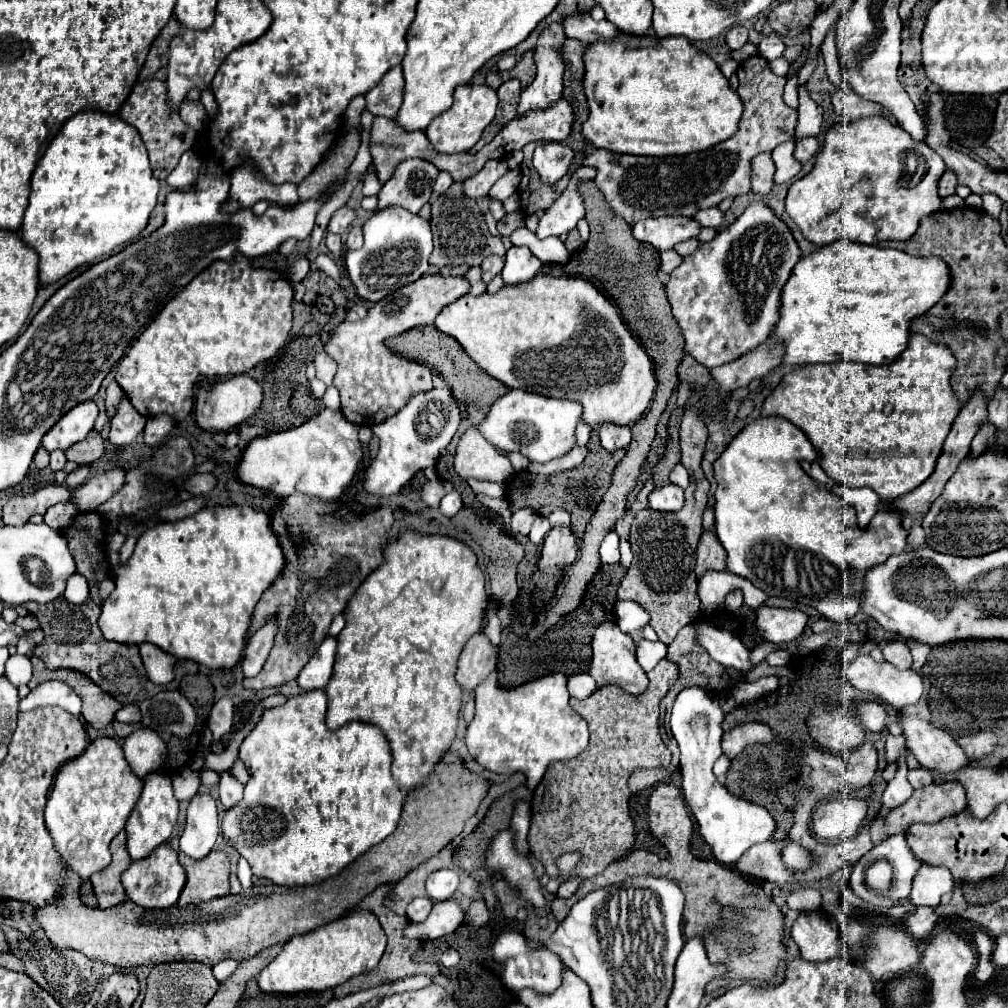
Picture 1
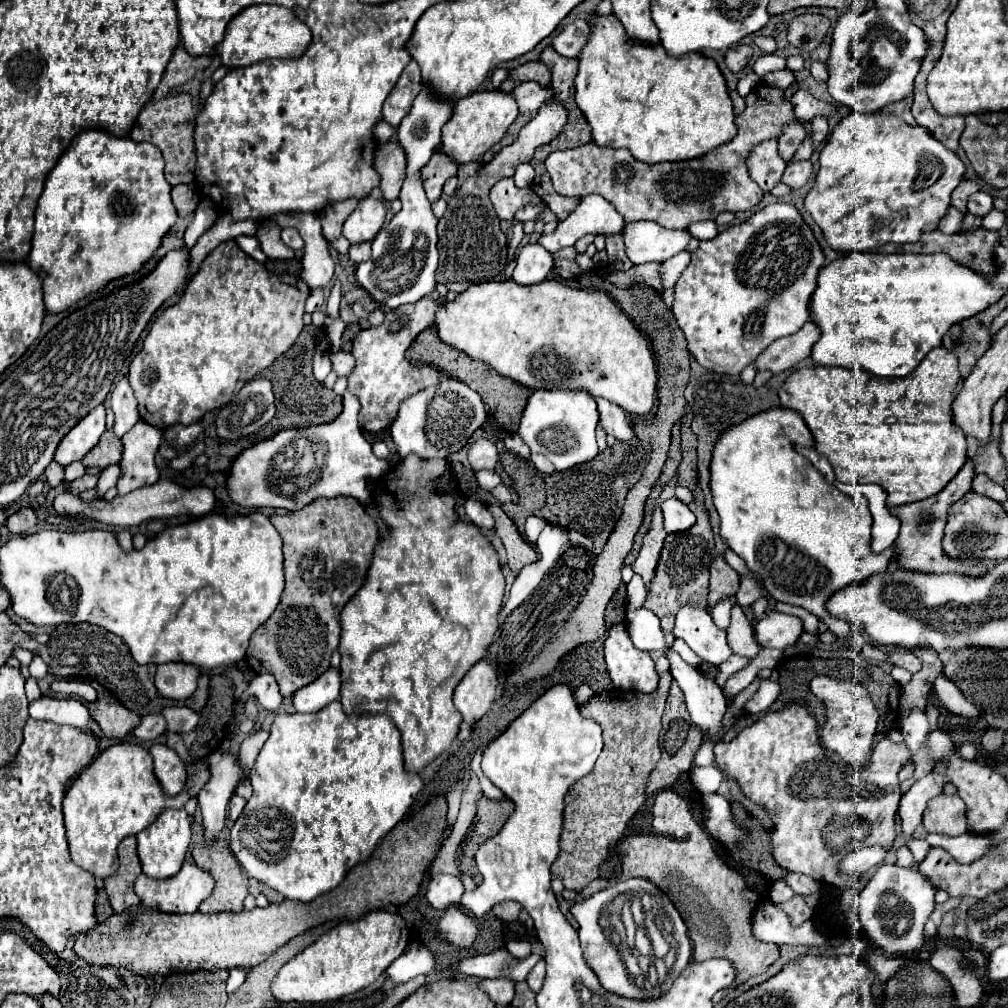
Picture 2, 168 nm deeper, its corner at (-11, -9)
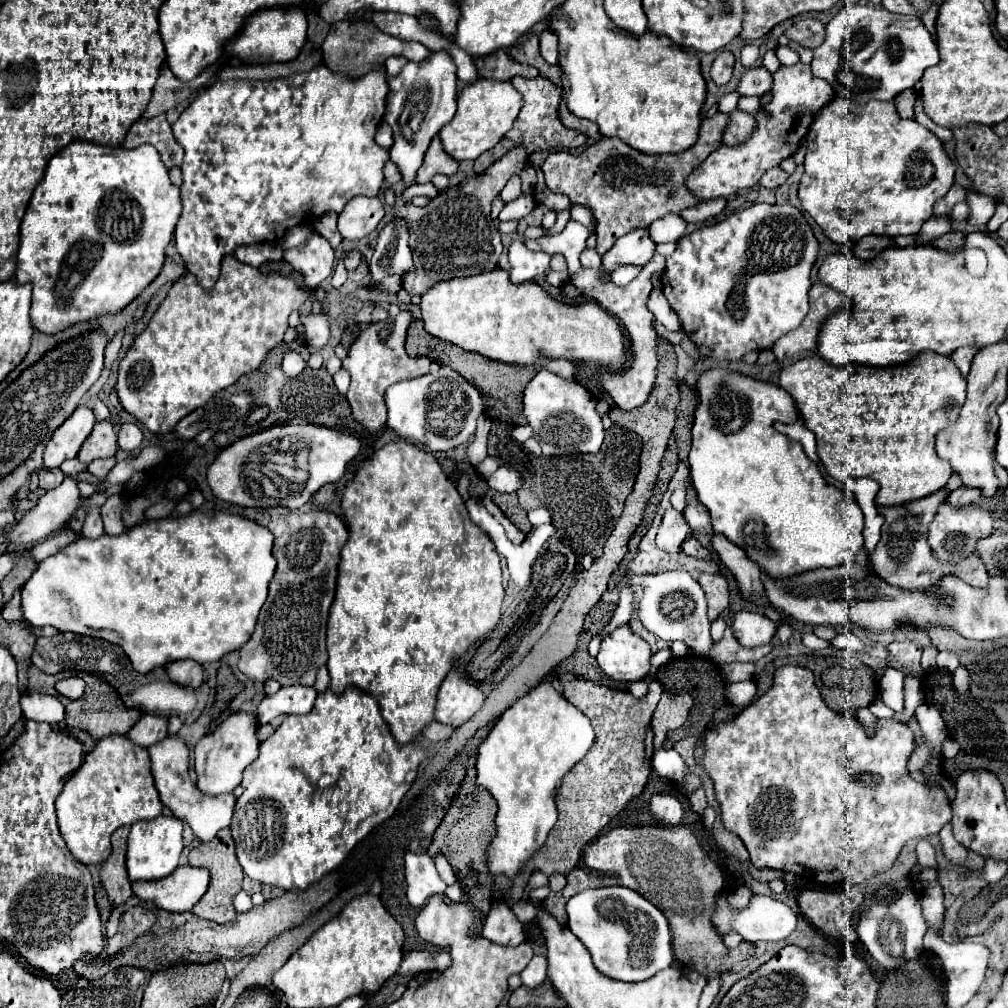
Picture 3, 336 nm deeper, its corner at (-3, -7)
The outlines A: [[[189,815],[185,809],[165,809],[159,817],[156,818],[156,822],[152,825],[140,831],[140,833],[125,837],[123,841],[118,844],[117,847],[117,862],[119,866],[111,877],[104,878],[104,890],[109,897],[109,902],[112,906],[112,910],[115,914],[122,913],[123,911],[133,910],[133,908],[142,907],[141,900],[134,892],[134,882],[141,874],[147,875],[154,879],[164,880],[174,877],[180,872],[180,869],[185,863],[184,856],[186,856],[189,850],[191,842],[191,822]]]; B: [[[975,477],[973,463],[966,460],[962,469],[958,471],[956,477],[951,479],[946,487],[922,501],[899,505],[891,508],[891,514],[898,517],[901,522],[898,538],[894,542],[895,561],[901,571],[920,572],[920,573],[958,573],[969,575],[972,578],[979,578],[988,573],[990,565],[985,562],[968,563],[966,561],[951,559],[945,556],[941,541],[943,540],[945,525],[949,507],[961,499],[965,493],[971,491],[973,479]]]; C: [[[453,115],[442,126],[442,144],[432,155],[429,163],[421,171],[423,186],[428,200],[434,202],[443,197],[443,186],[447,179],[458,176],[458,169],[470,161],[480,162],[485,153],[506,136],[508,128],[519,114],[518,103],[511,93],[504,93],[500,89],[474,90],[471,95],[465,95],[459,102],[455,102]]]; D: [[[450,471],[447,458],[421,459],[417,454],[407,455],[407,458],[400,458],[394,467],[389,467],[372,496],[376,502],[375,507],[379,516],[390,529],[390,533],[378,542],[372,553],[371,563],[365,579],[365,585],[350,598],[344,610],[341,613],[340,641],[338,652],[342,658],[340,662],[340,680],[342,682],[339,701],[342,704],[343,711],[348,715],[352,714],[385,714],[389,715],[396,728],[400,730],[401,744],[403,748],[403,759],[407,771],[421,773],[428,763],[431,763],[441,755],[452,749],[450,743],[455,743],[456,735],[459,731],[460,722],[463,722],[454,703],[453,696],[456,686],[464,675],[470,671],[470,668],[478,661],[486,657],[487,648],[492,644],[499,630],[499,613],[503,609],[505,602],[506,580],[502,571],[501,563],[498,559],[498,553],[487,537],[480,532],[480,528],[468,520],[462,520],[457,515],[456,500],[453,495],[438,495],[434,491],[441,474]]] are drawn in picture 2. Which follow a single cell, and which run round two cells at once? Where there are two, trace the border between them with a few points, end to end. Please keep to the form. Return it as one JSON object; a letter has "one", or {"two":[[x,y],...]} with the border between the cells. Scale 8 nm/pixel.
{"A":{"two":[[135,836],[136,851],[142,873]]},"B":"one","C":{"two":[[440,148],[450,157],[460,166]]},"D":"one"}

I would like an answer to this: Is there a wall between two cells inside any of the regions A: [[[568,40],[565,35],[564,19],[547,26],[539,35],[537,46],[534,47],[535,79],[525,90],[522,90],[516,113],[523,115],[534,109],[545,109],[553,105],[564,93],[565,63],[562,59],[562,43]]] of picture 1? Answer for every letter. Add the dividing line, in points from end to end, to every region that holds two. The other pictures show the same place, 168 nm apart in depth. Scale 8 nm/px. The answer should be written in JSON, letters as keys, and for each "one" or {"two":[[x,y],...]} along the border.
{"A":"one"}

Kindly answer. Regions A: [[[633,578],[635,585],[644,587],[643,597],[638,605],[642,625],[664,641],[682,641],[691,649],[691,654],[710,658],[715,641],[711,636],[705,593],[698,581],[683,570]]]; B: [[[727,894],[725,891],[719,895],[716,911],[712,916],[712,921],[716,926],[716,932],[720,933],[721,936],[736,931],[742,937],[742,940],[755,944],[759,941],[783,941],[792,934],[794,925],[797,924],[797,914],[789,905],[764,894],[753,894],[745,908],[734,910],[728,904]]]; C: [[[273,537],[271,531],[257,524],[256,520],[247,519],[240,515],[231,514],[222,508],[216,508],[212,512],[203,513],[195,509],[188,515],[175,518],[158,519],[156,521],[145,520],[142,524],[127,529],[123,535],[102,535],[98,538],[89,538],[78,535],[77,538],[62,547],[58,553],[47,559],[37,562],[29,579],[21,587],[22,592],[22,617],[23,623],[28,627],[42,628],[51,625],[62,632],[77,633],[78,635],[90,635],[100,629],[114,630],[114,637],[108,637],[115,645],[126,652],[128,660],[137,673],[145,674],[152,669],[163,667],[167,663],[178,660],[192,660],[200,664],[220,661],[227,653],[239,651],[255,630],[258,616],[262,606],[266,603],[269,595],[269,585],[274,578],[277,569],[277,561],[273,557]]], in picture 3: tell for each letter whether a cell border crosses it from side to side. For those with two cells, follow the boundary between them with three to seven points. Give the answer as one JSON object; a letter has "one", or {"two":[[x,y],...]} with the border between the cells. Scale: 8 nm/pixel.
{"A":"one","B":"one","C":"one"}

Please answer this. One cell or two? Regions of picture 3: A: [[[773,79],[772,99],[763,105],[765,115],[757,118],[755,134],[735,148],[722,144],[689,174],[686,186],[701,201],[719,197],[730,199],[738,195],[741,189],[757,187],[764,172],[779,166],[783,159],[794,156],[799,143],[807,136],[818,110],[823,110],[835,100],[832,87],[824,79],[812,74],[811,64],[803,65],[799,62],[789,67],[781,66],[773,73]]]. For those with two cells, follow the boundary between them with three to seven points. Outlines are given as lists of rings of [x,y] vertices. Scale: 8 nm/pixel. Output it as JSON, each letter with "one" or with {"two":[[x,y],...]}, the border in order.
{"A":"one"}

